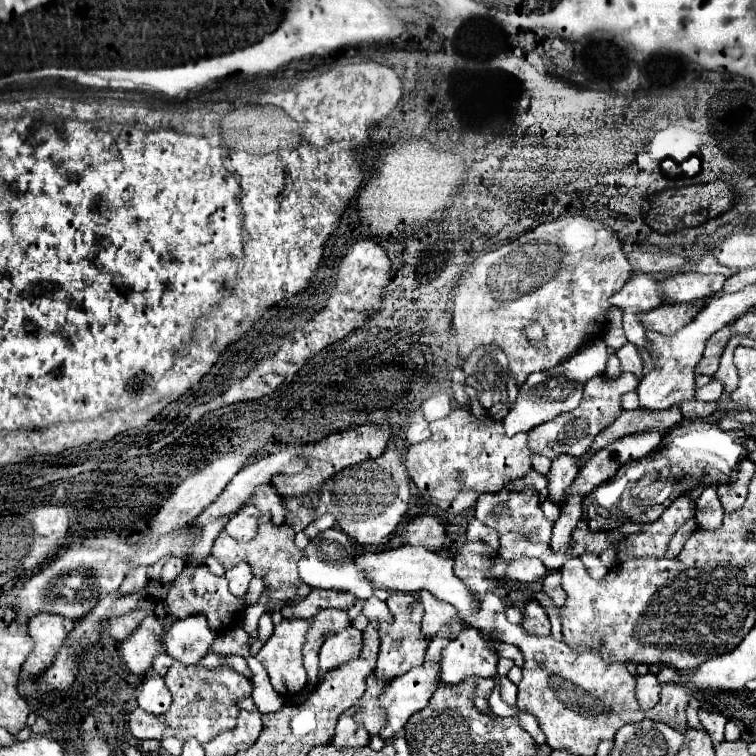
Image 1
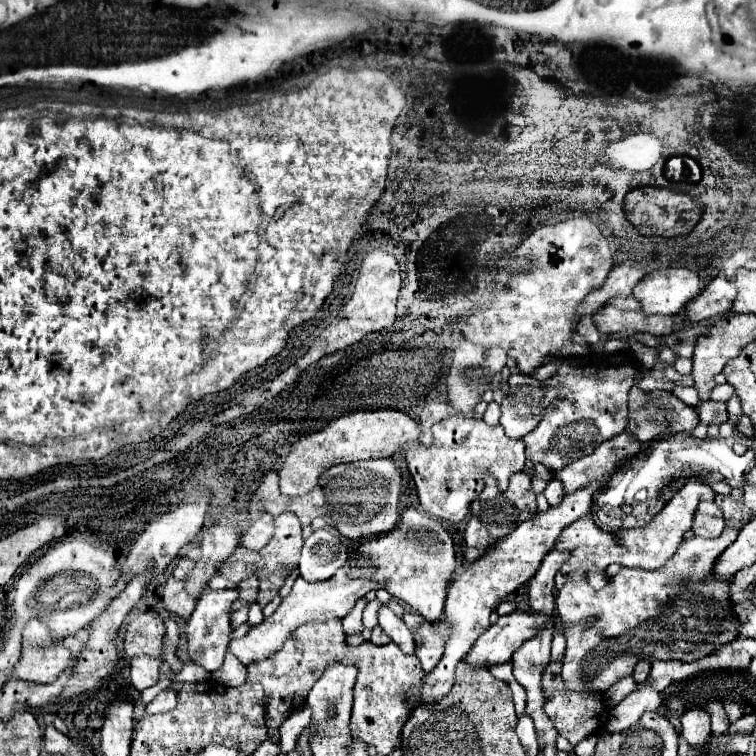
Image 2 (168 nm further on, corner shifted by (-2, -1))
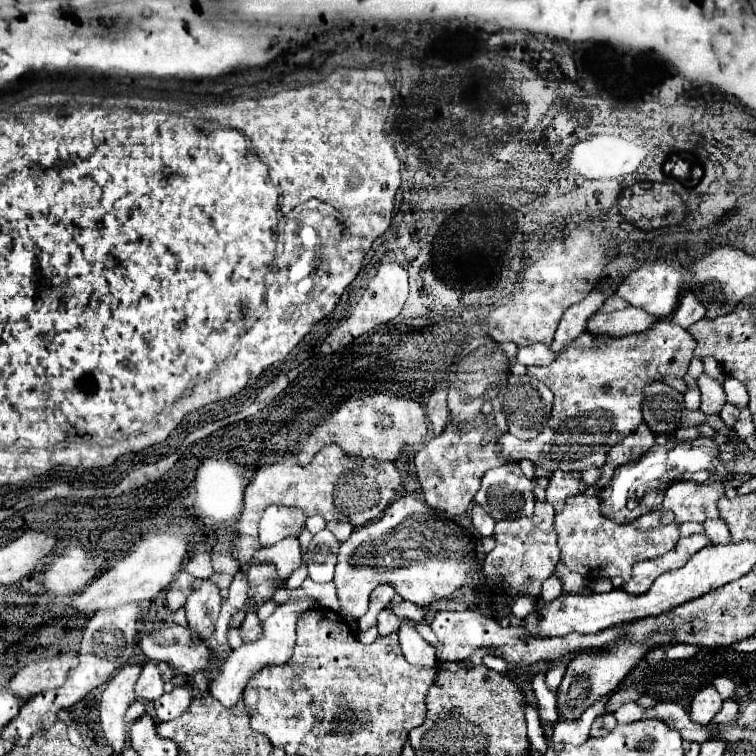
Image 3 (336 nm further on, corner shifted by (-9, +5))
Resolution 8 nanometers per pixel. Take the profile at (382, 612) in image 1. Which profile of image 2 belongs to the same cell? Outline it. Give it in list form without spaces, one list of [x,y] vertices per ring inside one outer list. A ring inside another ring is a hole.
[[[387,605],[379,611],[379,625],[391,637],[391,641],[401,647],[401,651],[405,655],[413,655],[415,653],[415,641],[413,641],[411,631],[407,629],[407,625],[399,617],[395,617],[395,613]]]

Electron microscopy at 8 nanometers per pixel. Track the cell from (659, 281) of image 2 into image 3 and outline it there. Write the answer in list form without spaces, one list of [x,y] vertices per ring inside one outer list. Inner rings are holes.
[[[668,263],[646,265],[632,271],[618,287],[616,295],[634,307],[642,307],[650,315],[664,319],[670,317],[678,307],[684,281],[686,269],[682,267]]]

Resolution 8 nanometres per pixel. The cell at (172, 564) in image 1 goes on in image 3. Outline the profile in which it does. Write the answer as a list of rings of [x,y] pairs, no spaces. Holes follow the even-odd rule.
[[[196,553],[192,559],[186,561],[184,569],[196,579],[208,579],[214,573],[210,563],[210,553]]]

